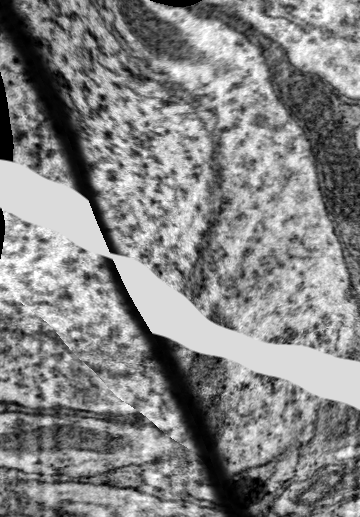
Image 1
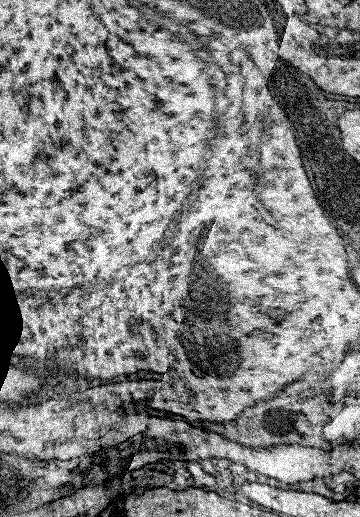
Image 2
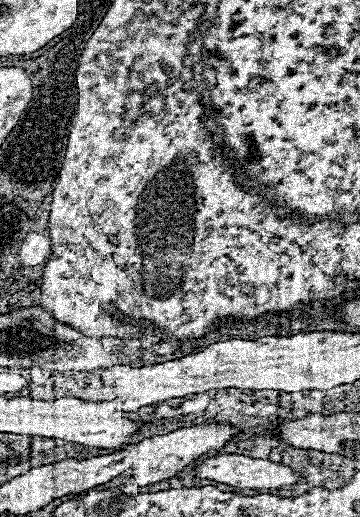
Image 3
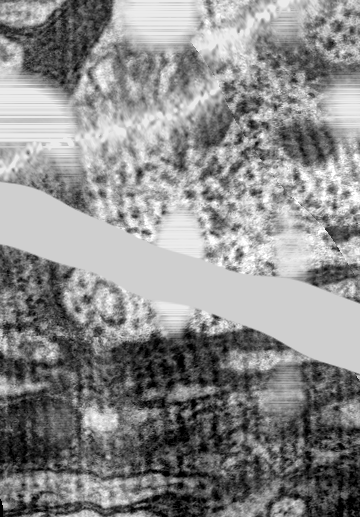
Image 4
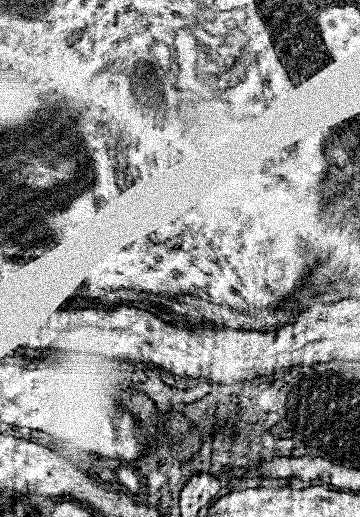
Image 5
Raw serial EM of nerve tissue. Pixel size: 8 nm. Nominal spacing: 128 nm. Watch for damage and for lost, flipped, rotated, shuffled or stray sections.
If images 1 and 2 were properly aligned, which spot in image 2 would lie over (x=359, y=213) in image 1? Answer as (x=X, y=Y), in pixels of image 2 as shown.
(x=353, y=212)

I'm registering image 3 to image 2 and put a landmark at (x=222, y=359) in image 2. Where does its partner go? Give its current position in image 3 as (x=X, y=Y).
(x=157, y=289)

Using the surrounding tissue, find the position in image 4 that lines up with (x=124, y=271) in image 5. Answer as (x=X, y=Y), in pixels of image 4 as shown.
(x=267, y=240)

